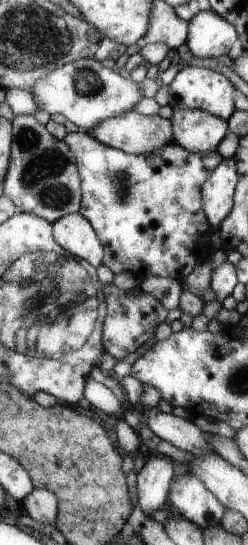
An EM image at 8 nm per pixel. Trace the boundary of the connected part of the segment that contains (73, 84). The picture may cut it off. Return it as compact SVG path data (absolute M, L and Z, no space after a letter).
M81 59L61 66L49 76L37 80L33 88L35 90L32 96L37 104L37 111L45 110L50 115L62 114L67 121L86 133L93 132L93 128L97 124L103 124L103 120L133 111L135 104L145 98L139 90L139 82L123 78L119 72L92 59Z

